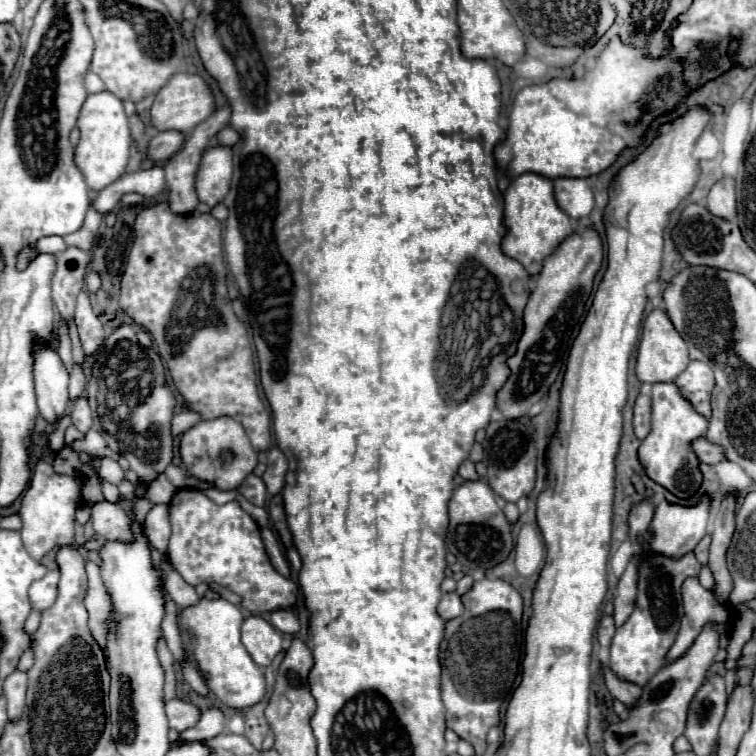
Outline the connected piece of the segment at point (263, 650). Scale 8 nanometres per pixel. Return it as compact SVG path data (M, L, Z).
M247 617L241 627L241 641L259 667L269 667L273 657L281 651L281 633L263 617Z

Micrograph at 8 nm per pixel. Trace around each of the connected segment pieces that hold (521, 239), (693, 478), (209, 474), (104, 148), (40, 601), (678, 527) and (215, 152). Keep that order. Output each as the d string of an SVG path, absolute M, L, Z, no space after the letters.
M521 173L511 181L505 191L505 227L507 235L503 237L505 255L527 263L525 269L531 275L537 275L541 269L541 259L545 259L565 235L573 231L569 215L557 205L553 195L553 181L539 173Z
M673 381L653 385L653 427L651 433L641 441L639 459L647 475L677 497L691 497L701 485L701 473L697 469L699 461L689 451L689 443L705 433L707 423L709 421L695 411L695 407L683 397Z
M231 417L199 421L185 431L181 437L181 457L191 475L213 481L221 491L235 491L257 465L257 451L251 447L243 425Z
M109 91L89 95L81 107L77 127L81 131L81 139L75 147L75 165L83 173L89 189L101 191L125 175L129 161L129 119L123 111L123 101Z
M53 569L43 579L35 581L29 587L29 599L33 603L33 609L45 611L55 603L55 599L57 599L57 583L59 583L59 569Z
M707 493L701 495L697 505L677 505L663 499L655 509L655 517L651 521L651 533L647 535L643 549L661 551L663 555L679 559L681 555L693 551L695 545L701 541L701 537L707 533L709 517L711 517L711 499Z
M215 145L207 149L201 157L201 165L197 171L197 197L199 201L215 207L225 199L231 185L233 173L233 151L225 145Z

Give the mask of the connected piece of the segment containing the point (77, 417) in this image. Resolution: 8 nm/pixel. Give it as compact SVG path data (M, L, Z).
M79 397L79 399L73 401L71 419L73 419L73 425L75 425L81 433L87 433L87 431L91 429L91 407L89 407L87 397Z

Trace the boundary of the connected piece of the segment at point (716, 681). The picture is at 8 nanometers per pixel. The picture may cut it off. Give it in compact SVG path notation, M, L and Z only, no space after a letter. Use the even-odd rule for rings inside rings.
M713 675L707 683L701 685L697 695L691 701L687 715L685 737L693 745L697 755L709 755L719 733L719 725L725 717L727 709L727 693L725 679L721 675Z

